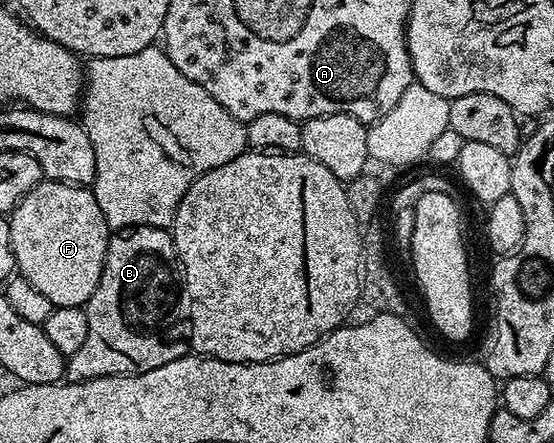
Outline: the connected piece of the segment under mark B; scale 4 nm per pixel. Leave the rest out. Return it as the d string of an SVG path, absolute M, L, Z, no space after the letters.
M132 225L129 229L115 230L108 238L108 250L106 251L106 259L104 260L104 270L98 279L98 287L94 287L94 295L90 295L86 312L88 315L88 330L86 331L86 343L82 343L82 347L78 347L78 351L74 351L66 361L66 377L68 381L89 381L90 379L98 379L99 377L126 377L137 373L145 373L151 369L162 367L166 363L170 363L179 357L187 357L190 353L190 345L187 340L184 341L168 341L168 332L175 327L186 313L186 298L182 292L182 277L178 272L178 258L176 248L172 242L172 234L168 229L159 229L158 227L150 227L149 225Z

